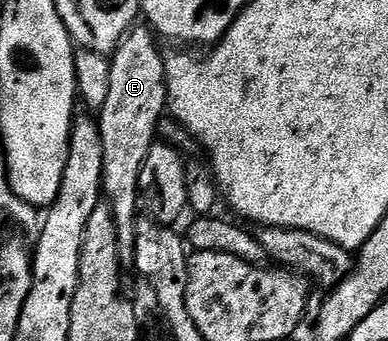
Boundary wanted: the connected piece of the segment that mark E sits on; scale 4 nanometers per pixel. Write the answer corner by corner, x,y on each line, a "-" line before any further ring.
132,27
110,57
109,98
105,98
105,106
98,109
97,112
99,129
101,130
101,150
105,150
103,196
106,203
111,205
113,218
117,222
119,263
127,270
134,269
135,266
135,222
141,216
141,201
139,198
141,166
145,162
145,158
149,158
151,147
157,143
159,121
164,119
165,113
168,111
165,52
159,49
160,41
150,27
139,27

